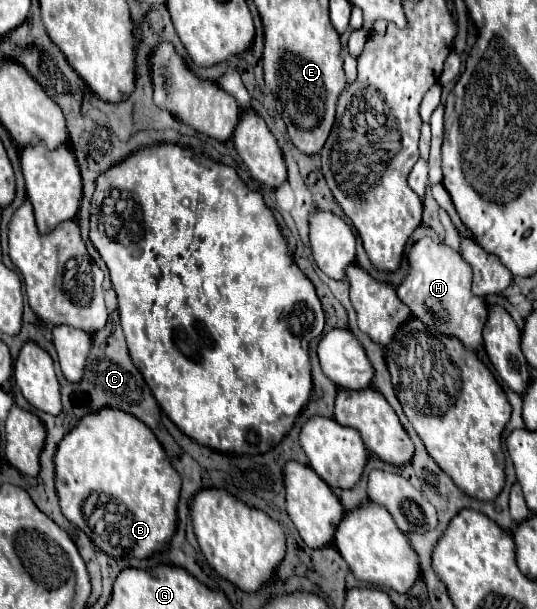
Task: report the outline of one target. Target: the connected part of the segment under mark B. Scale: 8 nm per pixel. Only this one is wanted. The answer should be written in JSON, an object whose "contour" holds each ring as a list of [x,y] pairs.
{"contour":[[[110,407],[84,415],[58,443],[54,465],[56,493],[64,517],[80,527],[100,551],[114,559],[146,559],[166,549],[176,531],[176,503],[182,481],[160,441],[142,421]]]}

